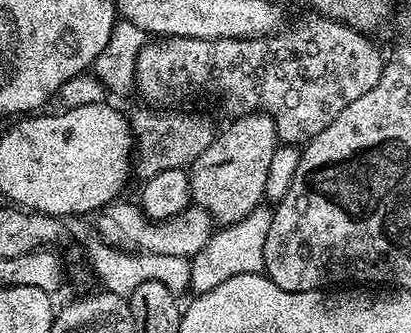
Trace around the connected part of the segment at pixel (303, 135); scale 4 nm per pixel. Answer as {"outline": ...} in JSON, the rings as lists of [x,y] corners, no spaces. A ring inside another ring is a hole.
{"outline":[[[313,17],[307,23],[302,23],[299,27],[294,27],[291,31],[283,30],[281,33],[272,34],[266,38],[250,38],[250,39],[193,39],[188,36],[165,36],[154,37],[147,41],[140,49],[139,57],[136,58],[134,87],[136,91],[143,95],[147,104],[153,105],[158,109],[174,109],[185,101],[189,95],[215,95],[222,102],[224,110],[230,114],[230,117],[241,117],[244,115],[253,115],[255,113],[265,113],[276,125],[278,130],[278,138],[286,145],[305,145],[310,140],[315,139],[321,131],[328,129],[328,125],[332,125],[332,121],[336,121],[336,117],[340,117],[340,113],[344,113],[344,109],[348,109],[348,105],[352,105],[352,101],[356,101],[356,97],[364,97],[364,93],[368,93],[368,89],[372,89],[376,85],[376,81],[380,81],[382,69],[384,66],[384,55],[378,52],[378,47],[373,43],[373,38],[367,37],[363,32],[355,31],[353,27],[346,26],[345,23],[335,23],[333,19],[325,17]]]}

